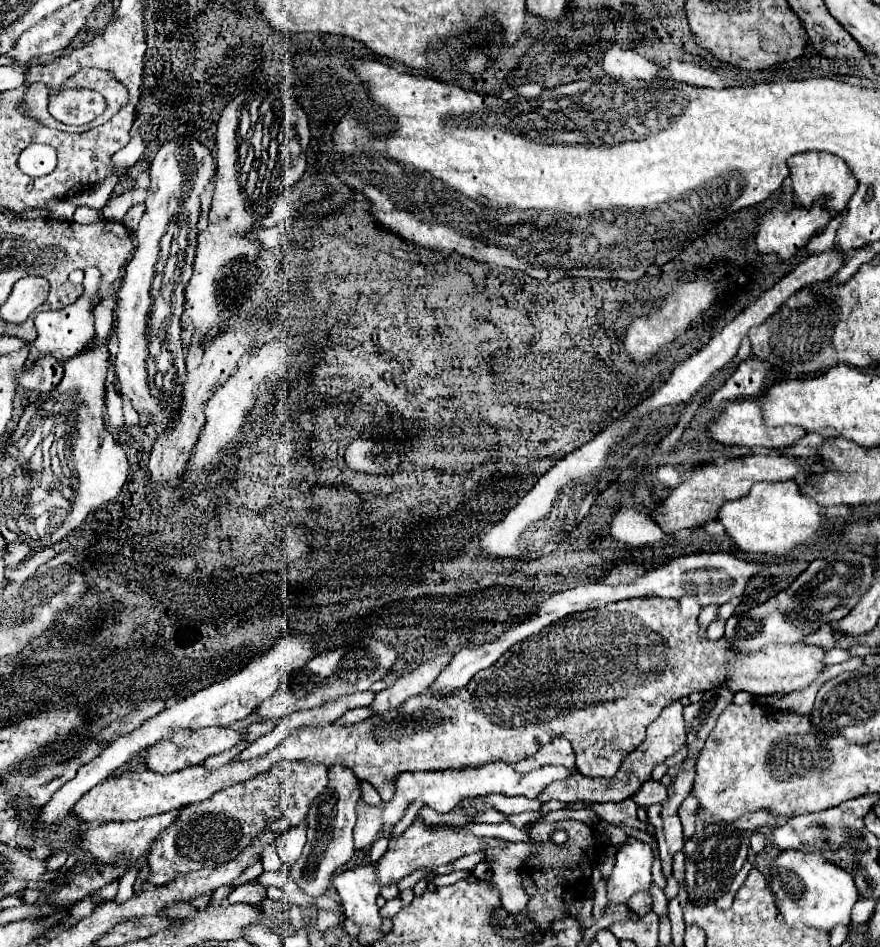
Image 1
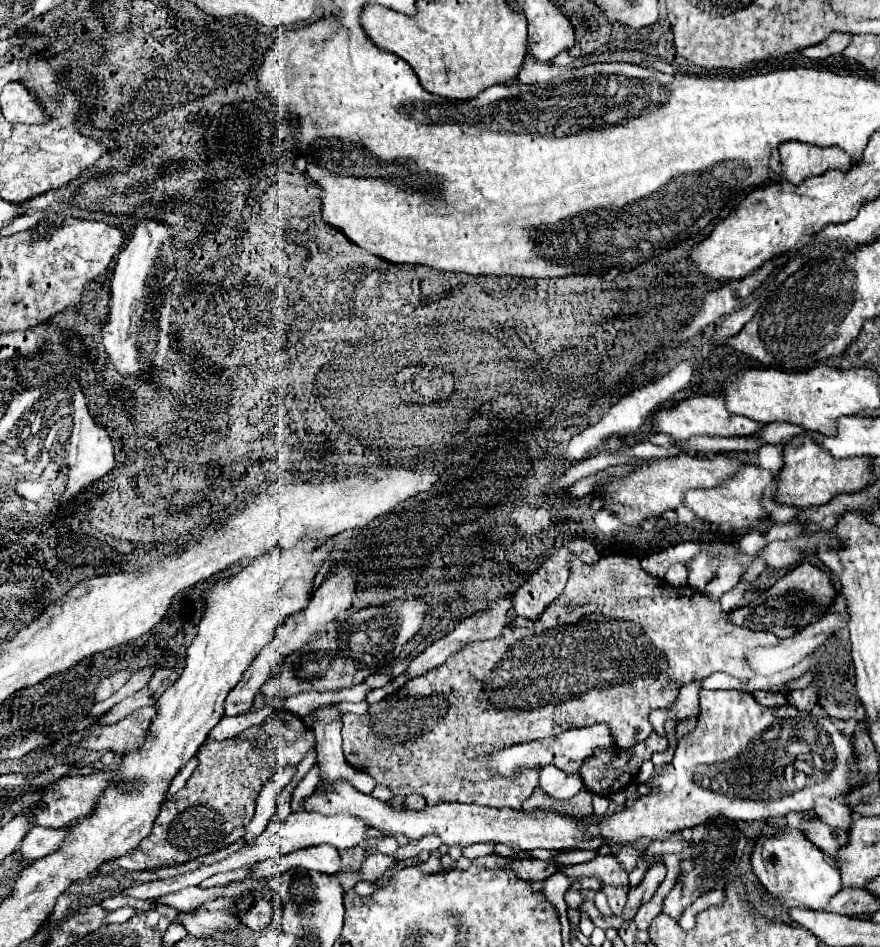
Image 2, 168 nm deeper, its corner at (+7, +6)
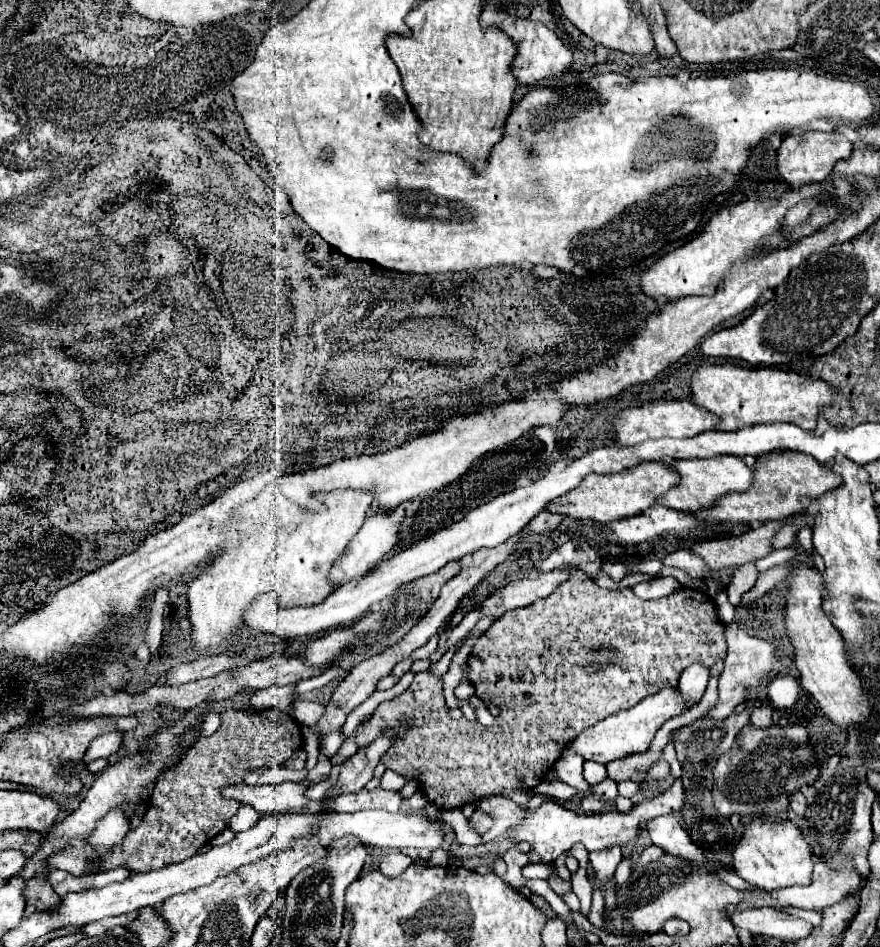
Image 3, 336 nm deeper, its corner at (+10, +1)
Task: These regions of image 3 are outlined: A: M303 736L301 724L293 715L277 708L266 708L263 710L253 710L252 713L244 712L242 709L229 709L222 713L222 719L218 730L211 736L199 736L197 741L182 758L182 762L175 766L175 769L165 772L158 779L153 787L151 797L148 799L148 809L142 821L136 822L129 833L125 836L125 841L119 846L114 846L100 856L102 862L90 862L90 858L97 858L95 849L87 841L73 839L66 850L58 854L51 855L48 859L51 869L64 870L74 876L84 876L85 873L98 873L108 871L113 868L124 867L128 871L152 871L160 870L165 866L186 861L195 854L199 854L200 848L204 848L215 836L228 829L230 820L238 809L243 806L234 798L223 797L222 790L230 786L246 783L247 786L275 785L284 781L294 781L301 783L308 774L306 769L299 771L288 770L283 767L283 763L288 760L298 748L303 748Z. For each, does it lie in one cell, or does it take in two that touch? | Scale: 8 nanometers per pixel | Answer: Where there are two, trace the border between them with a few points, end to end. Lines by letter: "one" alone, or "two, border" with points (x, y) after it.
A: two, border (281, 765), (250, 769), (243, 776), (244, 782)

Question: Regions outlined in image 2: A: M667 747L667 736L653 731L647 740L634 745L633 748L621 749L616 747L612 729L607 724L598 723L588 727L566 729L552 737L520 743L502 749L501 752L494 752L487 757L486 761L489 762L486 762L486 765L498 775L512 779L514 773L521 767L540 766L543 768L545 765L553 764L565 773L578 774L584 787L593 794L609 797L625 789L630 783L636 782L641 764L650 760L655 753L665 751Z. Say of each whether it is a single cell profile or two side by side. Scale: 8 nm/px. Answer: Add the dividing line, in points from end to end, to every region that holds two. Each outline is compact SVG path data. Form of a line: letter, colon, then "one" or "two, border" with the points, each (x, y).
A: two, border (616, 747), (599, 750), (581, 765), (578, 773)

